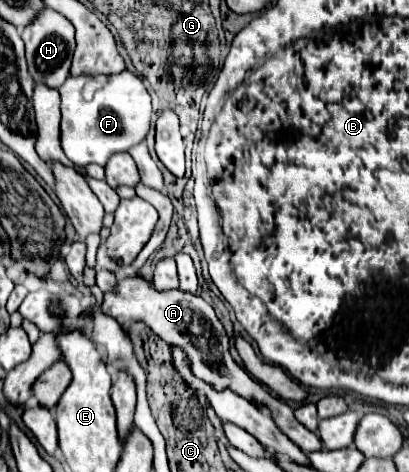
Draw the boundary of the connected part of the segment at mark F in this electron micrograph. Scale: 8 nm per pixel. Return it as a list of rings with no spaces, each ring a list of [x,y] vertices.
[[[124,69],[116,75],[100,75],[94,97],[86,101],[82,97],[82,87],[94,77],[68,77],[66,83],[58,89],[62,97],[62,149],[66,157],[86,167],[90,163],[106,165],[114,153],[126,153],[130,147],[142,143],[150,129],[152,103],[142,79]]]

